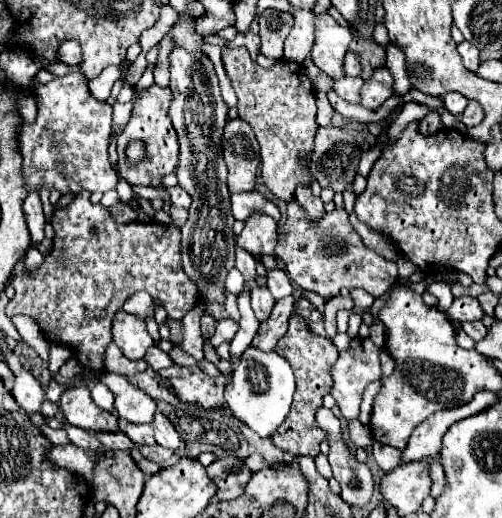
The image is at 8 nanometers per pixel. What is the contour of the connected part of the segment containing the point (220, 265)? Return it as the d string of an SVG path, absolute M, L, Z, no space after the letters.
M173 50L171 56L171 84L169 88L173 90L173 104L169 108L169 118L177 130L179 136L179 164L175 168L175 174L179 178L179 186L185 188L191 196L191 206L189 206L189 218L181 228L181 260L183 260L183 270L185 274L195 282L201 300L207 302L221 302L225 304L227 288L225 288L225 278L227 272L235 268L235 244L237 244L237 234L233 232L235 218L231 214L231 192L227 190L227 164L223 162L223 130L227 124L227 104L221 98L217 74L213 70L213 64L209 58L199 58L195 54L189 54L187 50Z

